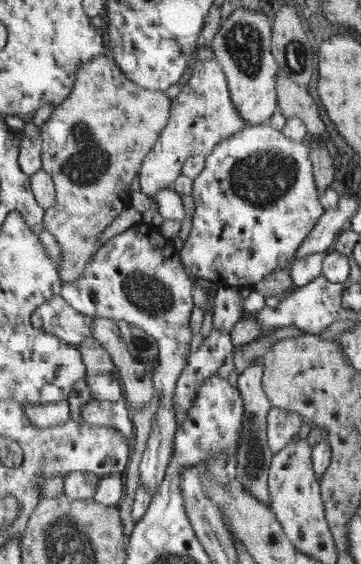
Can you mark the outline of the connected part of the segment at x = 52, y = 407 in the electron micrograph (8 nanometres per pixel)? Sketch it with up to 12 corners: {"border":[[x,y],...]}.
{"border":[[68,400],[27,403],[22,410],[37,428],[70,420]]}

